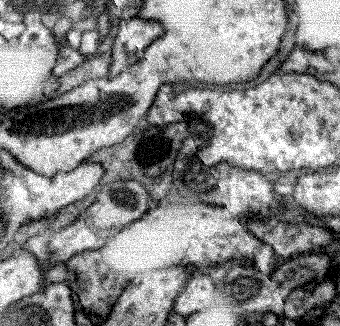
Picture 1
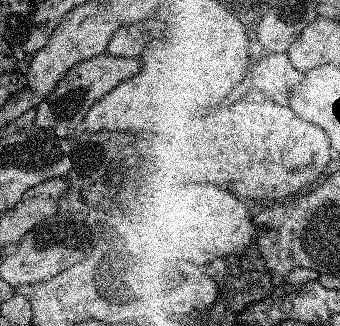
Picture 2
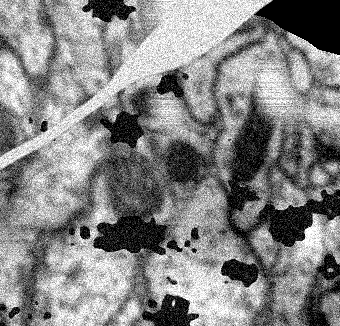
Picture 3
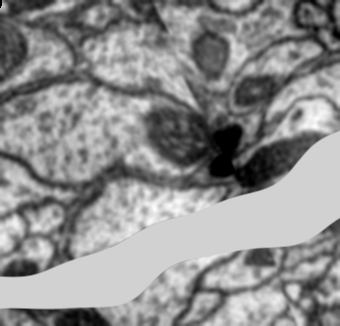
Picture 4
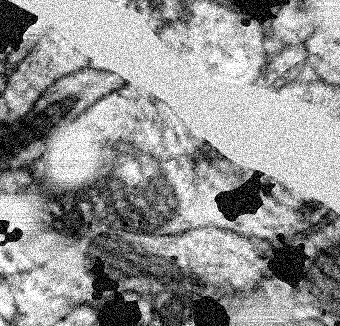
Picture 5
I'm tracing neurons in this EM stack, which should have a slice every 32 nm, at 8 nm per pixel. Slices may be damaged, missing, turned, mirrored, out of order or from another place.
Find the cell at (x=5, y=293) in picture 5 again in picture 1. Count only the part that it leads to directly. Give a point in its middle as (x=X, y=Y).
(x=60, y=273)

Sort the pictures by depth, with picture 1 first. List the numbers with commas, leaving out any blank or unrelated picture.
1, 3, 4, 2, 5

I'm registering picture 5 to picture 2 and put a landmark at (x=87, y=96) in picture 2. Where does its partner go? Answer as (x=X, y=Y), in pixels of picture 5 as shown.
(x=66, y=110)

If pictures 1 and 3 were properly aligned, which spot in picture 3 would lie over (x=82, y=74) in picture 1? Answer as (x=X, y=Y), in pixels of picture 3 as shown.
(x=293, y=151)

